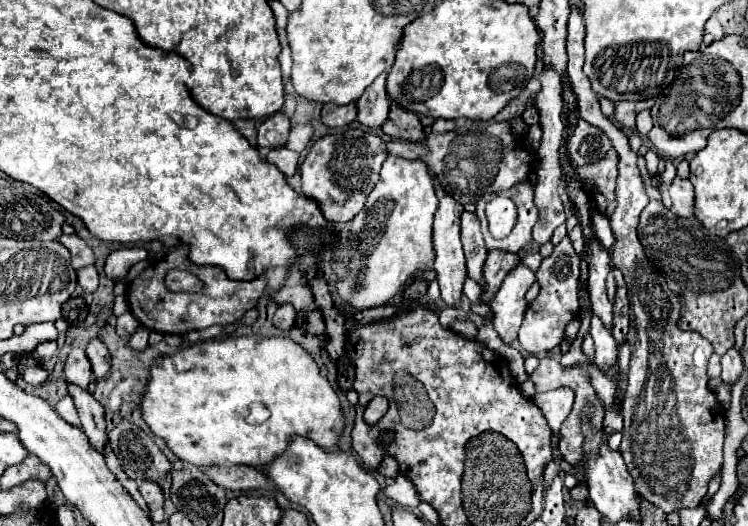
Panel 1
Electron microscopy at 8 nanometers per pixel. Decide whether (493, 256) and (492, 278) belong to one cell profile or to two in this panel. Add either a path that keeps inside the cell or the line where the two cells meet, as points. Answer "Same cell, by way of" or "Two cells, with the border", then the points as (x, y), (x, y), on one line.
Same cell, by way of (491, 268)

